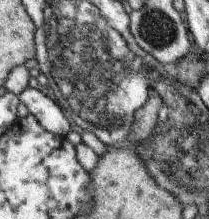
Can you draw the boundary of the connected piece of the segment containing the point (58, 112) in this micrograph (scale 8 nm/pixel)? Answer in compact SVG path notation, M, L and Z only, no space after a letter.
M28 87L19 96L21 103L27 107L29 113L35 115L47 130L61 136L73 130L72 122L64 115L58 102L52 101L40 89Z

